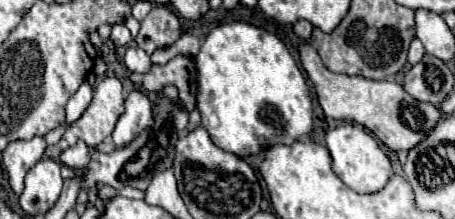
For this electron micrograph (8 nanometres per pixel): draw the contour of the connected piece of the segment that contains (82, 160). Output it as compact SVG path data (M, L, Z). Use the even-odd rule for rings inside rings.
M77 142L75 146L71 146L71 148L67 148L67 150L63 150L61 152L61 162L65 164L65 166L69 166L69 168L83 168L85 164L87 164L87 160L89 160L89 154L87 154L87 144L85 142Z

